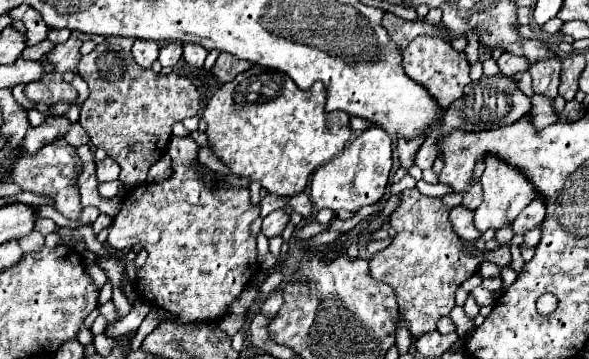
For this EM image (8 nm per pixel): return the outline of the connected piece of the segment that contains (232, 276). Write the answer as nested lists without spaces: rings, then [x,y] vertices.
[[[190,135],[172,137],[166,147],[166,155],[172,159],[172,175],[166,181],[130,189],[108,235],[114,249],[142,245],[148,251],[146,263],[138,269],[138,293],[182,323],[224,317],[226,307],[258,269],[256,237],[250,233],[250,223],[260,215],[260,205],[250,203],[246,189],[220,185],[212,191],[206,187],[202,175],[190,167],[196,153],[198,143]]]

